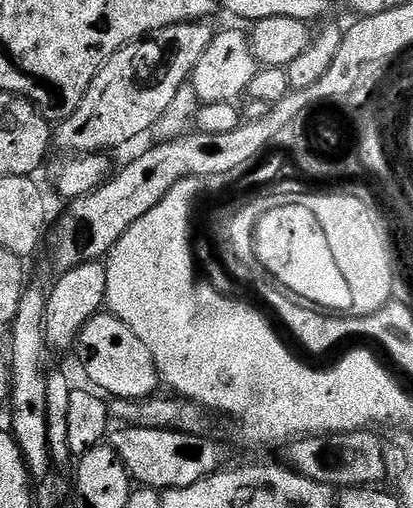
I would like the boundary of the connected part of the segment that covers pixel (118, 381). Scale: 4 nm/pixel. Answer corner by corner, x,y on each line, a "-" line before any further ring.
100,311
89,319
89,323
85,323
78,341
73,346
73,353
79,356
79,361
83,364
84,375
96,385
92,386
104,394
112,393
112,398
140,401
143,397
152,396
158,390
155,388
160,388
159,372
153,363
153,355
149,355
149,347
145,347
145,343
141,343
141,339
137,339
137,335
133,335
133,331
129,331
129,327
125,327
125,323
121,323
121,319
117,319
111,313

